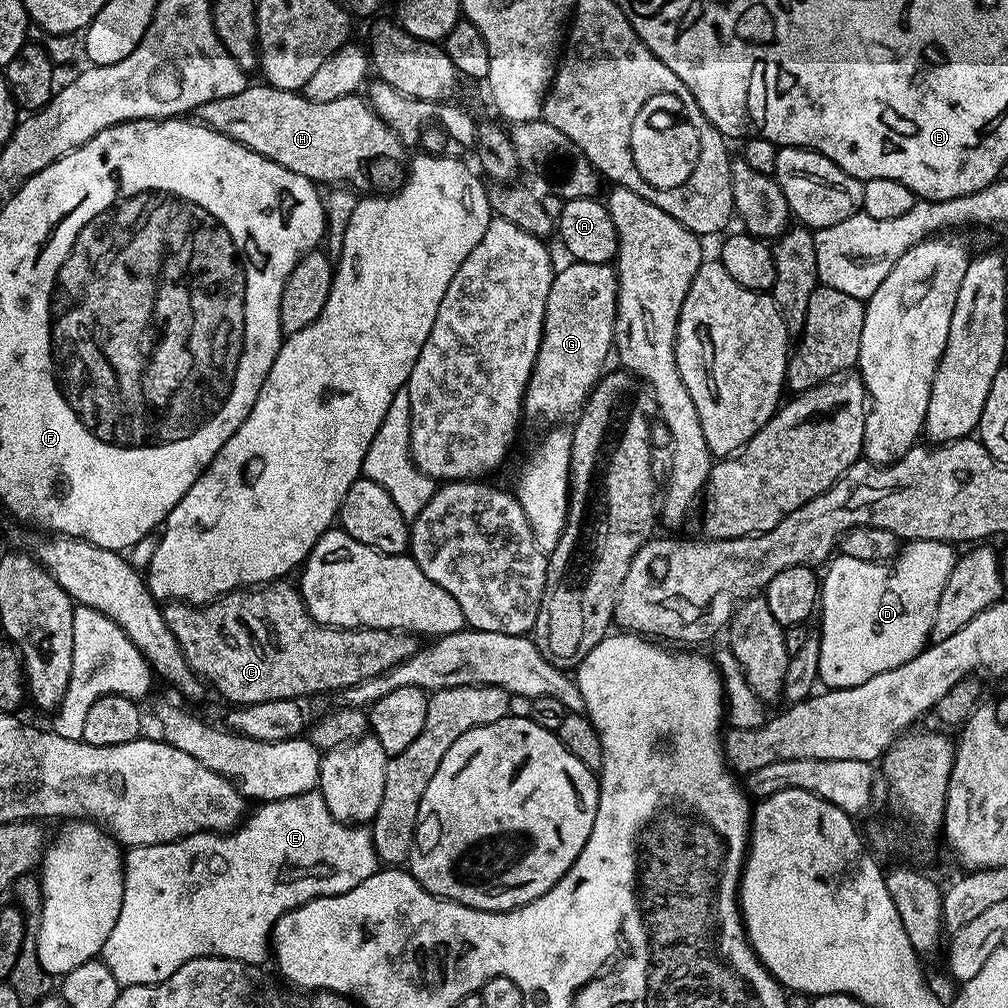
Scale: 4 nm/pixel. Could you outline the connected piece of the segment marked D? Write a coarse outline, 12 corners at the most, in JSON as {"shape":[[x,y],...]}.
{"shape":[[910,540],[843,554],[818,588],[825,689],[923,651],[958,559]]}

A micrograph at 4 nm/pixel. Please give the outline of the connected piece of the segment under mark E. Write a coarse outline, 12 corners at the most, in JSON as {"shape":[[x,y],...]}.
{"shape":[[319,790],[123,853],[122,986],[263,965],[290,910],[378,871]]}

